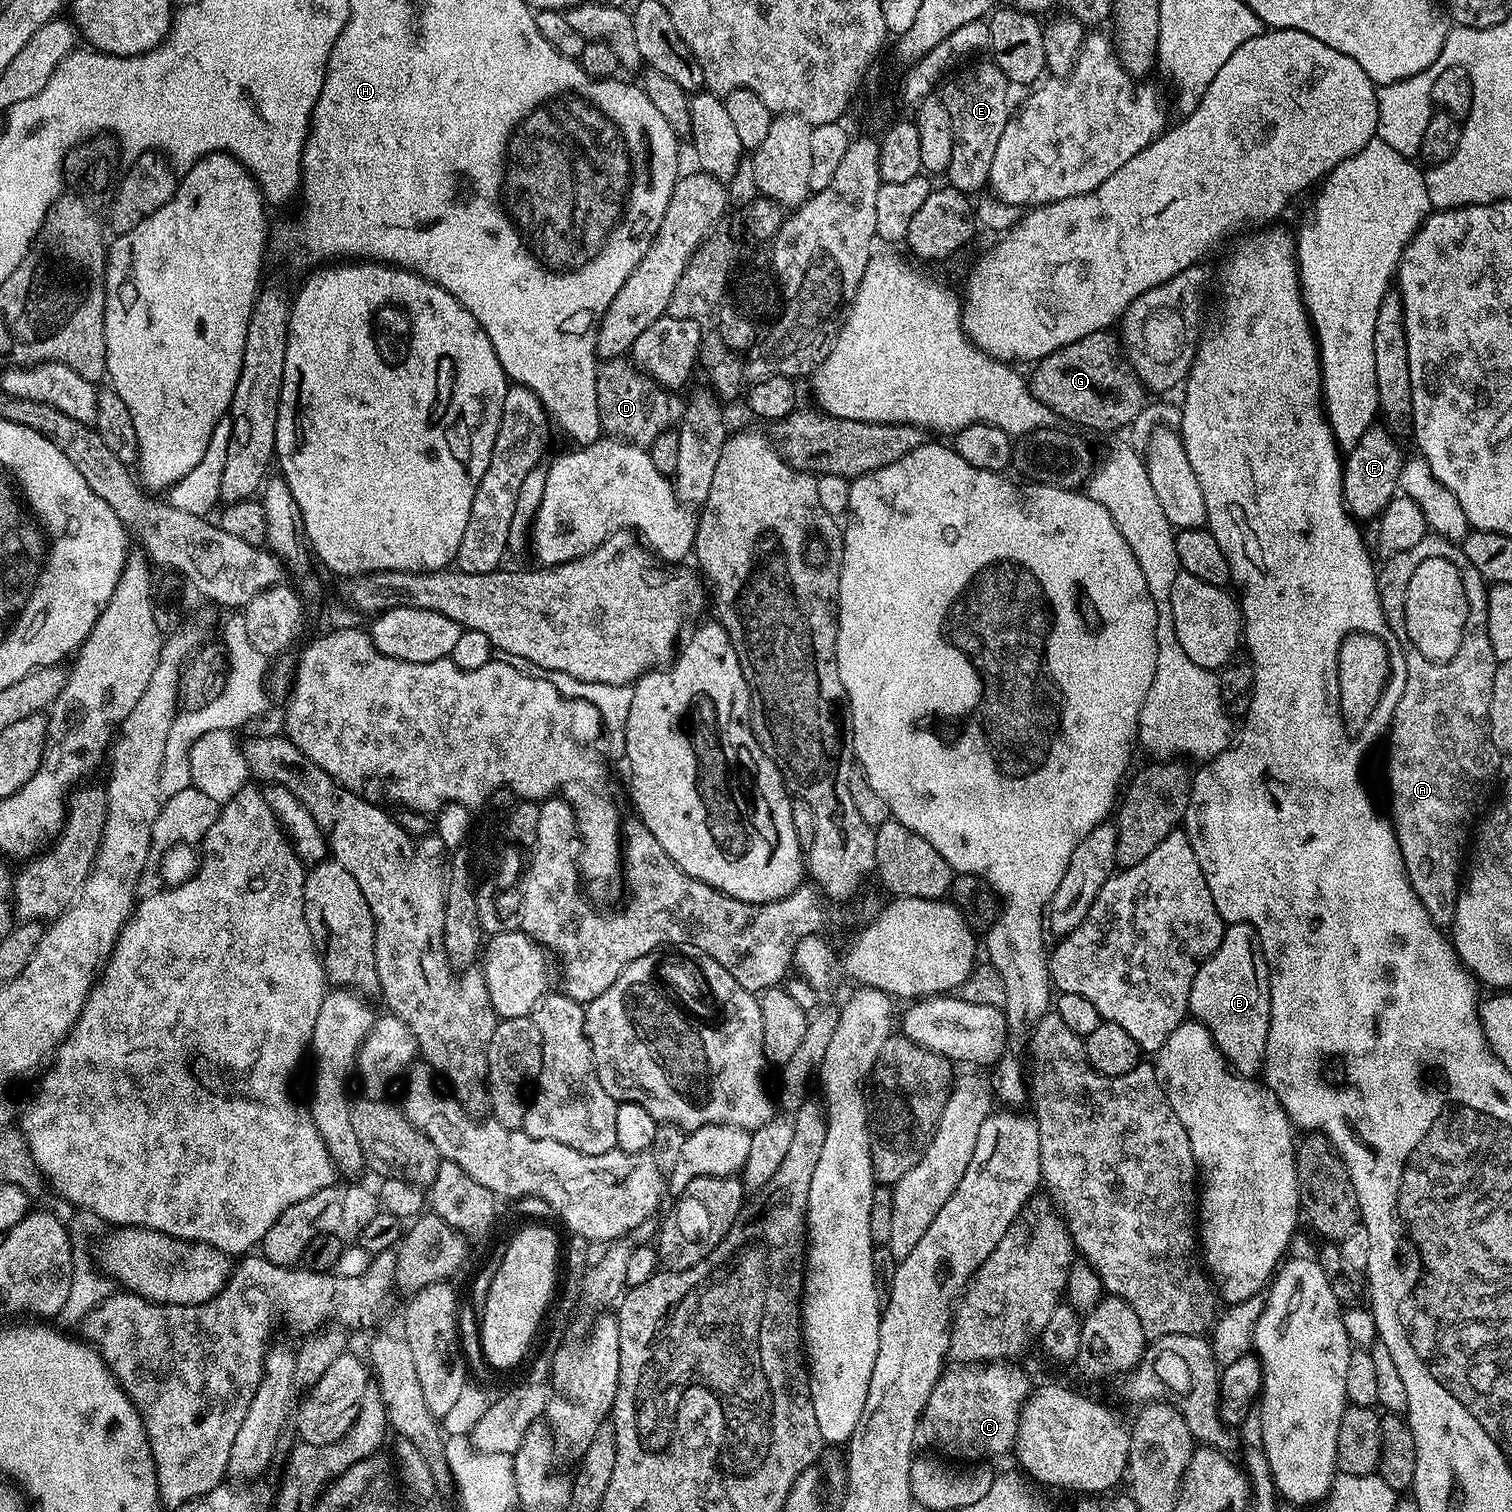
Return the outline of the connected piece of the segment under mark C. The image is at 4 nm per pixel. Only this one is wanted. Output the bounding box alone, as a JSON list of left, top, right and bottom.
[918,1362,1030,1462]

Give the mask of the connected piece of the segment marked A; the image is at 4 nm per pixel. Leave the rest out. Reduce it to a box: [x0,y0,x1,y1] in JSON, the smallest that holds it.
[1376,534,1502,930]

